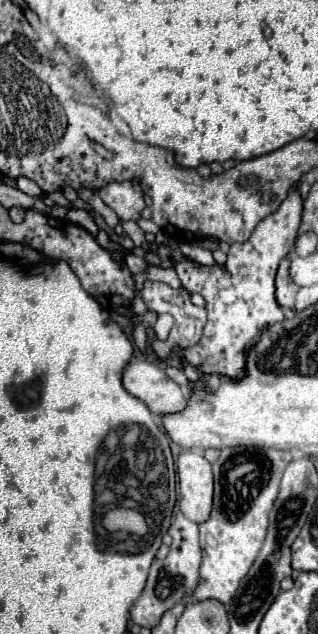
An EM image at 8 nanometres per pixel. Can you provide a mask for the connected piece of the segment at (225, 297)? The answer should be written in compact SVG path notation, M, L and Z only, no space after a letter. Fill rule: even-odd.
M296 185L296 187L290 187L284 203L280 203L280 207L272 215L264 217L256 225L256 231L250 235L248 241L234 243L230 247L228 259L224 265L202 265L202 263L192 261L190 257L184 257L182 261L174 263L178 279L182 281L182 287L188 289L190 293L200 293L206 299L208 323L204 327L202 339L192 347L182 349L184 359L192 367L196 367L198 373L202 373L202 375L210 375L210 373L232 375L232 379L236 379L236 375L244 375L244 355L248 355L248 347L252 347L252 343L256 343L256 339L260 339L260 335L268 323L278 323L280 319L284 319L280 305L276 303L274 277L276 277L276 267L278 267L280 259L284 255L288 255L294 247L298 227L300 227L300 213L302 213L302 197L300 197L300 189Z

